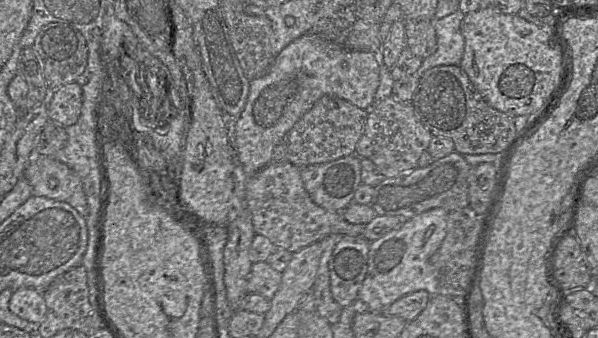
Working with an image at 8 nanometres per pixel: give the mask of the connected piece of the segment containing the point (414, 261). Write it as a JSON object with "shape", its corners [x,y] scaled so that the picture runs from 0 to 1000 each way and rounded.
{"shape":[[[724,615],[707,630],[702,630],[686,648],[674,654],[667,672],[651,683],[645,689],[639,704],[627,710],[625,716],[619,716],[617,722],[617,760],[615,760],[615,793],[612,805],[612,817],[607,828],[605,846],[600,858],[597,882],[604,888],[609,899],[612,899],[614,920],[620,923],[639,923],[645,908],[654,902],[657,893],[666,888],[667,882],[691,867],[701,858],[711,858],[717,867],[719,876],[729,873],[734,864],[734,831],[732,831],[732,811],[729,796],[717,778],[717,763],[727,749],[732,737],[736,722],[739,719],[741,707],[746,698],[747,686],[747,639],[749,627],[741,615]]]}

